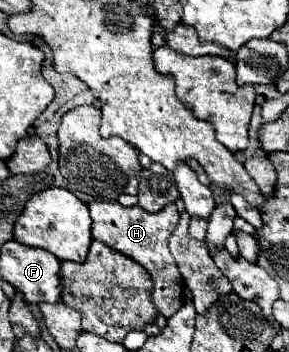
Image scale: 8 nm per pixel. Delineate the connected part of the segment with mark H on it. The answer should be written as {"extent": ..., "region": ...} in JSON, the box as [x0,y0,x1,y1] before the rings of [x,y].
{"extent":[89,201,183,319],"region":[[[93,201],[93,203],[89,203],[89,213],[93,219],[93,227],[91,227],[93,239],[121,251],[123,255],[141,263],[149,271],[149,275],[153,279],[153,291],[151,291],[153,303],[155,303],[157,311],[169,319],[183,305],[181,273],[167,247],[167,241],[179,223],[177,207],[167,205],[165,209],[161,209],[157,213],[147,213],[141,207],[125,207],[121,203]]]}

